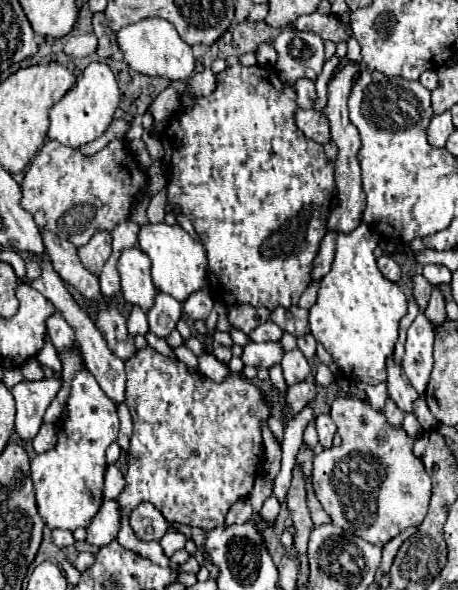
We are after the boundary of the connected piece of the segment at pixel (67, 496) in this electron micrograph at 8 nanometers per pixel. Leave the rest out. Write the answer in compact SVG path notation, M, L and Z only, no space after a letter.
M80 370L74 376L66 408L68 414L56 420L56 446L44 454L36 454L30 466L40 516L52 530L60 528L74 532L76 528L88 528L102 504L106 472L104 452L118 438L118 414L116 404L102 392L96 378L86 370Z

